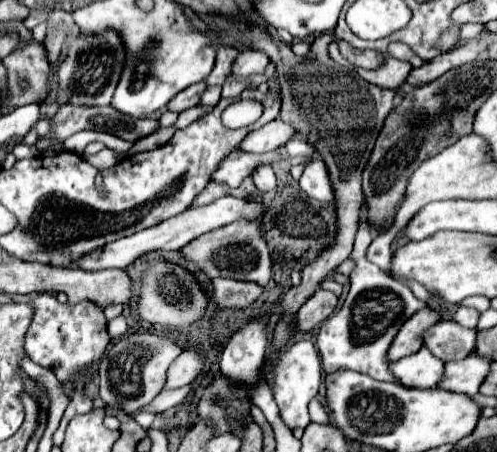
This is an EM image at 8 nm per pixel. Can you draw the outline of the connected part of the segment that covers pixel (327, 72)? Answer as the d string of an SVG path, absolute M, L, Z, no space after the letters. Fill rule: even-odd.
M253 23L247 25L247 31L243 33L241 41L235 43L235 49L241 49L247 41L251 41L249 49L263 51L275 63L279 87L281 87L281 101L283 101L281 119L293 125L297 135L303 135L315 147L319 157L325 161L329 169L329 179L333 179L333 195L335 195L335 211L337 211L335 239L331 241L331 245L325 245L319 257L301 271L303 275L301 285L291 287L281 299L283 319L275 329L275 339L273 339L273 351L275 351L289 341L289 321L295 317L299 307L309 299L309 295L315 293L319 283L349 257L353 249L355 233L359 229L359 211L365 199L361 193L361 173L369 161L369 155L383 127L383 121L393 109L395 91L371 85L365 79L361 79L357 73L347 71L341 65L335 65L335 61L327 53L325 35L317 37L311 51L303 57L297 57L289 49L289 45L285 45L275 35L265 33Z

